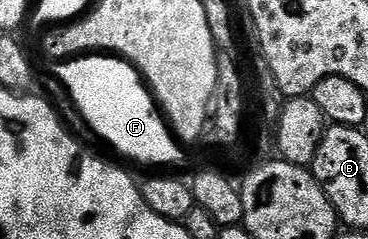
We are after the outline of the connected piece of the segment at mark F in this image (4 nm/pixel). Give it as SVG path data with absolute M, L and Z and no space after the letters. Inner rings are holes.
M89 53L56 64L57 79L65 87L85 87L81 99L89 103L93 119L89 127L97 131L117 151L138 159L141 163L177 163L181 159L182 144L175 138L168 122L163 118L152 94L146 93L147 83L132 63L109 53ZM145 94L142 99L133 95Z

